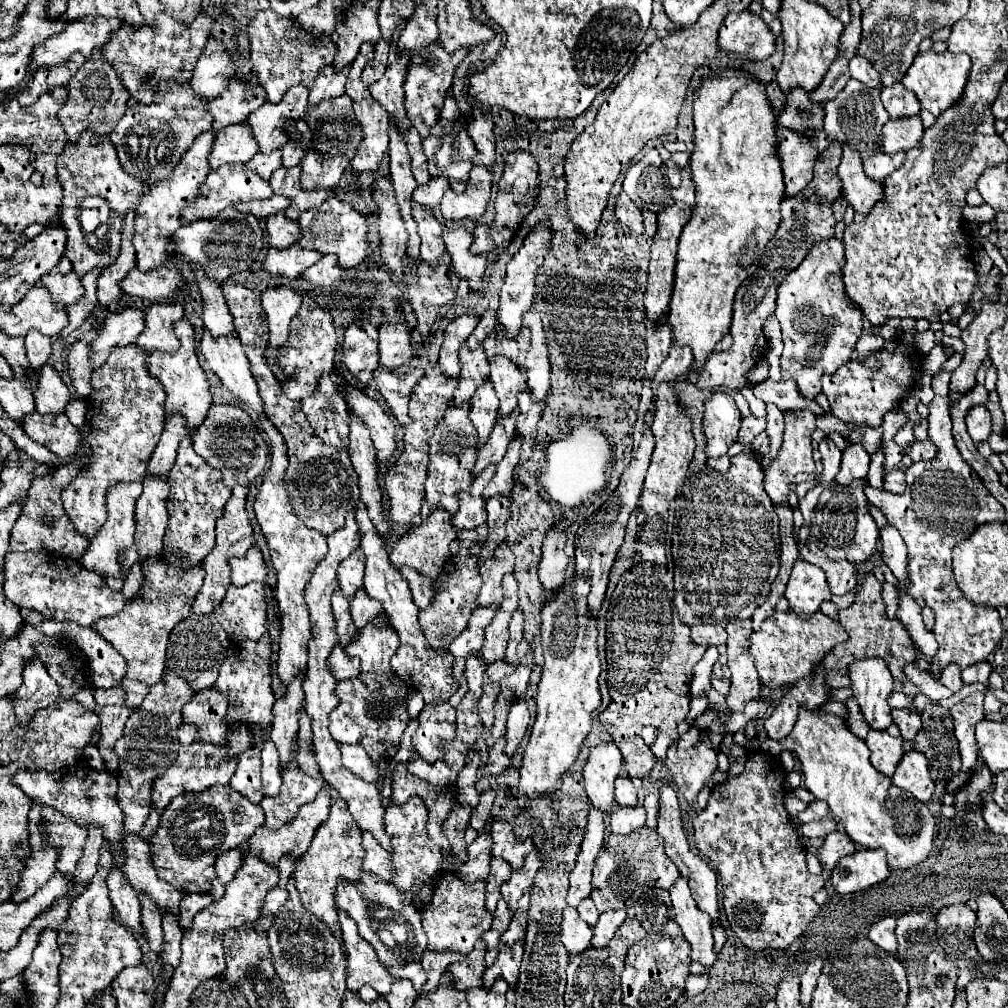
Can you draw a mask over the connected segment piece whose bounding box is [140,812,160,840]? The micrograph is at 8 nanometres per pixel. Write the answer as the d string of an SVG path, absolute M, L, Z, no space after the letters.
M150 812L150 816L148 816L148 820L144 822L144 828L140 830L140 836L146 840L156 828L158 828L158 820L160 820L160 814L158 812Z

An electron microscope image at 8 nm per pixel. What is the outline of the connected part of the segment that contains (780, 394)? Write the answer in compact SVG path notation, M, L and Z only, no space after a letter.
M764 380L760 384L754 386L754 396L760 398L766 404L776 404L782 412L788 410L812 410L813 413L824 415L825 412L816 402L806 400L798 394L798 386L794 380L782 380L782 382L774 382L774 380Z

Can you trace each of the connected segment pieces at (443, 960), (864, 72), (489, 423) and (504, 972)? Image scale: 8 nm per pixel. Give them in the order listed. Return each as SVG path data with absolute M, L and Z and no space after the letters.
M426 950L424 956L422 956L422 966L424 966L424 970L426 970L428 980L426 980L426 984L418 990L418 994L424 996L424 994L432 992L432 990L438 986L440 976L444 974L446 966L452 964L452 962L456 962L456 960L460 960L460 958L462 958L462 954L454 954L454 952L430 952L430 950Z
M856 54L850 60L850 74L852 74L852 78L864 82L868 88L880 86L880 72L874 68L874 64L870 60L864 60L860 54Z
M486 380L470 400L470 422L476 428L478 448L488 440L488 434L496 424L496 410L498 410L498 398L496 392L492 390L490 380Z
M516 944L514 948L502 948L496 962L484 970L484 988L492 988L498 978L504 978L510 986L514 986L518 982L518 970L523 954L522 944Z

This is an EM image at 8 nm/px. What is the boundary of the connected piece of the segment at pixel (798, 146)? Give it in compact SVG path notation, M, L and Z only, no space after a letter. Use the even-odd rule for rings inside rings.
M778 128L778 158L784 174L786 194L784 198L796 196L812 178L816 156L832 142L824 130L816 132L816 142L810 142L802 134L796 134L786 128Z

